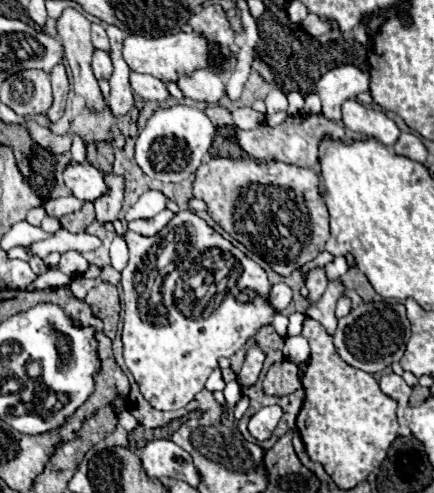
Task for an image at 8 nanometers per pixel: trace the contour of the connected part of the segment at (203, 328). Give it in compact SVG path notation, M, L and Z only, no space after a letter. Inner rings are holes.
M190 210L174 214L156 236L140 236L128 230L126 244L130 248L130 260L122 270L124 362L152 408L178 410L204 388L206 378L218 368L222 356L230 358L260 328L272 324L274 308L268 302L270 282L260 264L246 258L244 252L232 246ZM210 248L230 252L240 262L242 274L210 316L192 318L174 304L174 288L180 278L178 268L182 268L182 260L196 258L200 252Z

